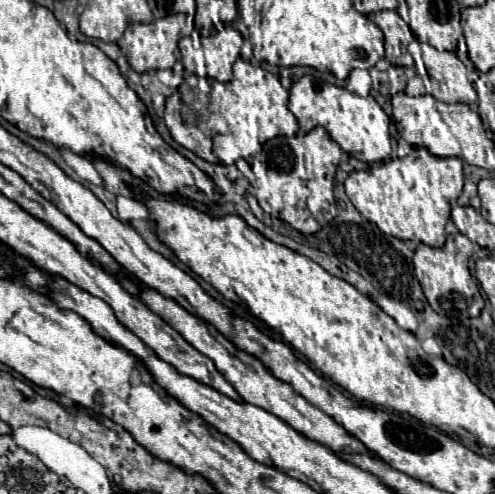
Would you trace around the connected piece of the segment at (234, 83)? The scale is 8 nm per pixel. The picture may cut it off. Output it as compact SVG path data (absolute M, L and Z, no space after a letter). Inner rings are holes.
M238 59L234 63L234 79L228 83L220 83L216 79L210 77L196 77L196 81L192 83L192 77L186 77L184 83L168 97L166 101L166 115L164 121L170 129L170 135L174 137L174 141L190 151L194 151L198 157L210 157L212 163L224 163L224 165L232 165L238 159L248 159L250 155L258 153L262 143L266 143L268 139L274 139L276 136L292 137L298 131L298 123L296 117L288 111L288 91L282 87L280 79L276 75L272 75L270 71L264 71L262 67L254 67L252 63ZM192 101L196 101L202 109L190 109Z

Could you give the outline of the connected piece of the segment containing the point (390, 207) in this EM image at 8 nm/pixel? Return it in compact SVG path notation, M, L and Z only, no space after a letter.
M418 147L402 159L390 159L366 171L352 171L346 179L346 195L354 207L386 235L398 239L418 239L430 247L442 247L446 241L446 223L450 203L462 193L462 159L436 157Z

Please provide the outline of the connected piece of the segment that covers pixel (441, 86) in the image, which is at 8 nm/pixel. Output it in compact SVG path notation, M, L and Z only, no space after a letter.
M422 43L422 57L432 81L432 97L444 103L472 103L476 91L466 77L464 63L450 51L438 51Z

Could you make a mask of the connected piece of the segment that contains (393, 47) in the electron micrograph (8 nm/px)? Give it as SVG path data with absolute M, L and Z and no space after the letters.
M378 11L374 13L374 23L384 33L384 47L386 47L386 59L392 65L410 67L414 61L408 54L408 43L414 39L410 33L410 27L402 21L398 11Z

